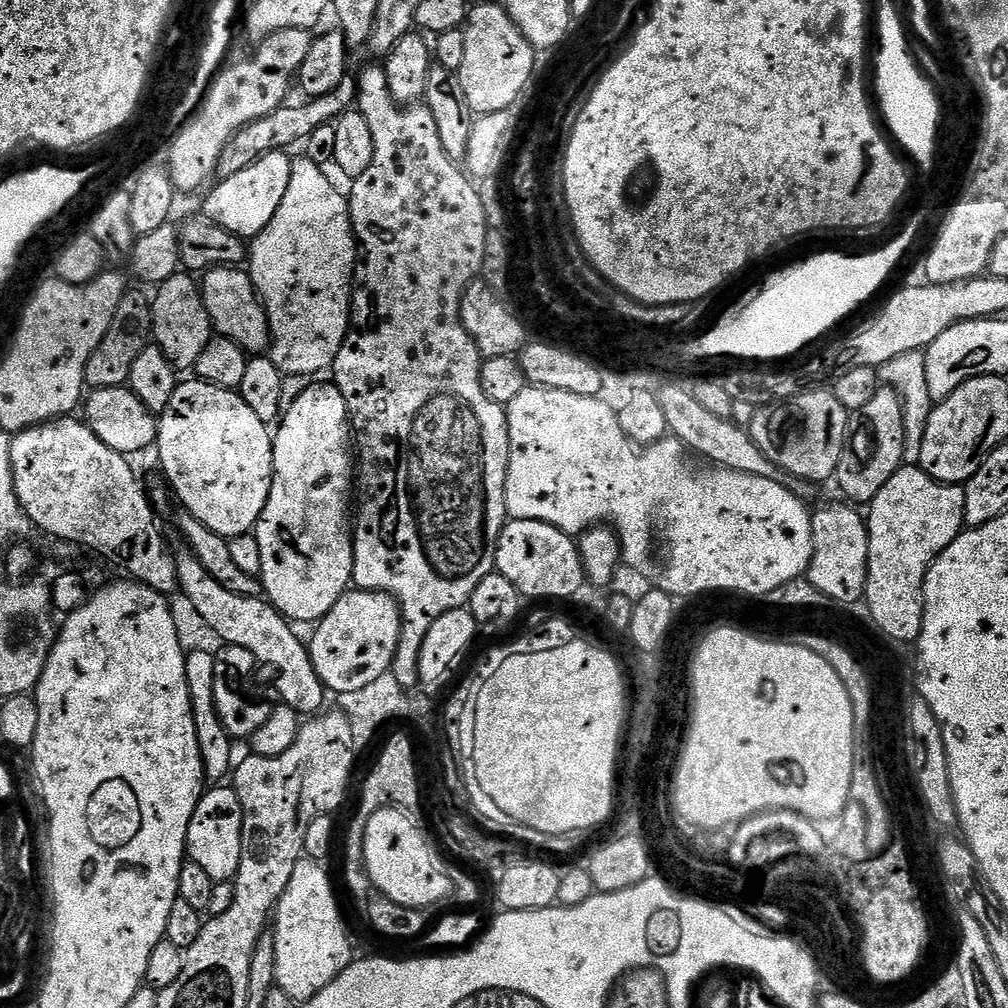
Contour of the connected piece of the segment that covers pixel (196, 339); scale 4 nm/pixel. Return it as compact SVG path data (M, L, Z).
M188 274L174 275L165 284L159 285L155 289L156 296L154 292L151 297L155 347L161 348L177 370L195 369L198 357L202 350L206 350L214 335L212 319L208 316L204 297L200 295L200 284L191 279L195 280Z

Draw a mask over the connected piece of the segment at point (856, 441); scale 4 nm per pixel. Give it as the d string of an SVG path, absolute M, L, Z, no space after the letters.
M882 386L870 398L862 410L851 413L848 418L848 433L842 446L842 458L834 477L844 491L843 499L856 506L867 506L872 499L890 482L890 478L904 464L904 415L898 394Z

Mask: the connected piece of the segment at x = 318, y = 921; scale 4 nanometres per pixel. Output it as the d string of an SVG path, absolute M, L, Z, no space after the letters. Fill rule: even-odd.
M301 859L290 874L290 886L274 909L276 985L297 1002L318 994L354 959L340 908L332 897L332 880L323 863Z

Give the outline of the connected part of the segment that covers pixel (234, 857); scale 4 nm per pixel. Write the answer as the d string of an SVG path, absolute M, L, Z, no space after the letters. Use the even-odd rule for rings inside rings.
M212 786L200 797L188 827L187 859L198 862L214 881L235 881L238 862L242 862L242 802L231 786Z

